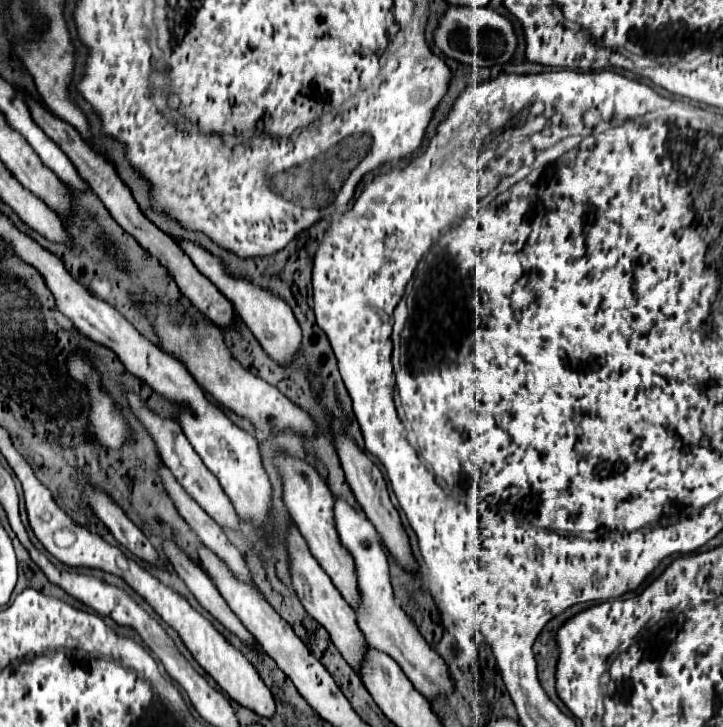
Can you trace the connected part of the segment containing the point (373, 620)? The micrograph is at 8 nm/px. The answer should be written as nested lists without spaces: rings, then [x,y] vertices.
[[[334,495],[334,523],[336,523],[336,531],[338,531],[342,547],[354,559],[354,571],[356,571],[358,595],[360,595],[360,603],[354,609],[354,613],[366,643],[388,653],[402,667],[406,677],[424,697],[432,699],[440,693],[448,693],[452,689],[452,681],[444,661],[428,647],[422,635],[418,635],[418,629],[414,627],[414,623],[410,623],[408,615],[394,601],[390,571],[388,571],[388,557],[386,557],[378,531],[374,531],[374,525],[368,521],[368,517],[362,511],[356,511],[346,499],[338,495]]]

